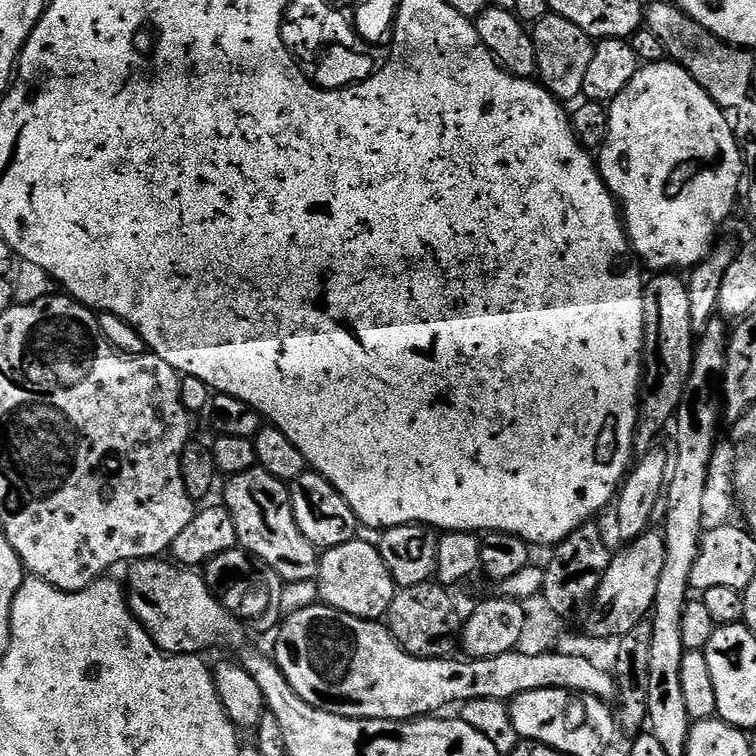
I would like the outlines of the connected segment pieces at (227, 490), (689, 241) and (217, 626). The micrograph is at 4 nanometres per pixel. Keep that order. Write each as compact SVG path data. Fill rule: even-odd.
M255 467L231 477L224 488L223 507L234 518L234 530L239 547L252 556L262 558L283 578L285 584L316 580L321 553L298 530L292 509L292 493L283 480L274 478L265 468Z
M661 62L659 64L644 64L636 73L634 78L607 105L608 117L610 118L610 130L608 131L608 143L598 152L598 167L600 176L604 179L604 184L612 192L617 205L622 213L624 221L624 231L628 234L628 243L632 246L632 251L645 265L648 264L657 273L671 272L673 270L691 270L696 265L702 263L709 252L712 251L718 237L721 235L720 227L732 216L732 211L736 208L736 199L741 199L742 186L740 190L740 179L746 176L744 155L740 150L740 144L736 140L733 132L733 125L723 108L720 108L711 100L710 94L690 78L690 74L682 66L671 62Z
M164 558L137 560L129 568L132 569L128 572L128 584L126 583L128 606L153 642L169 656L195 656L203 653L203 648L216 648L219 645L228 648L243 646L246 635L244 625L222 606L222 602L213 594L199 571L177 566Z

